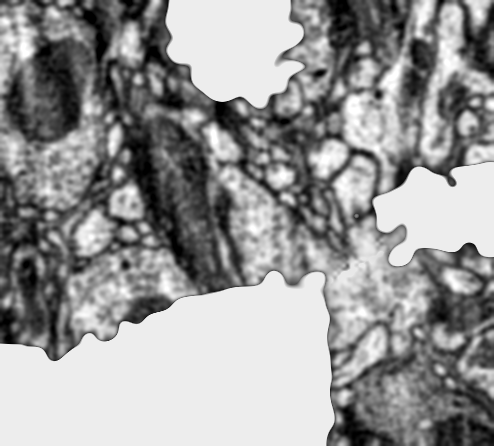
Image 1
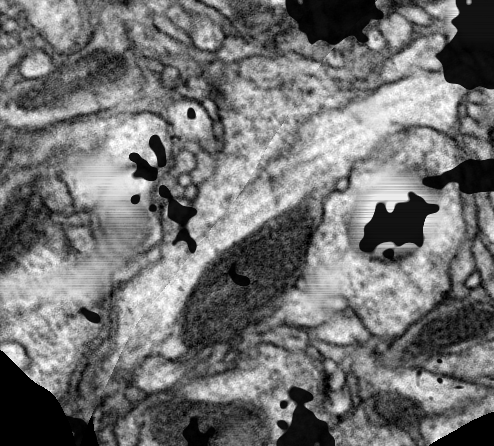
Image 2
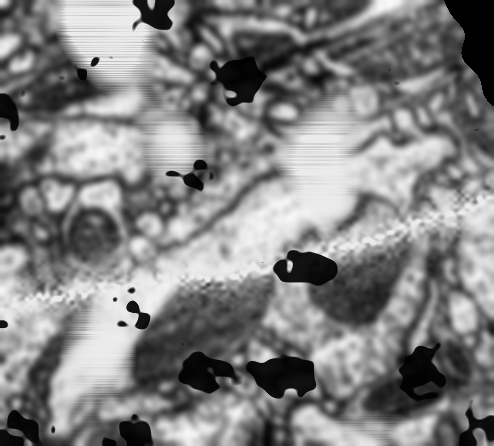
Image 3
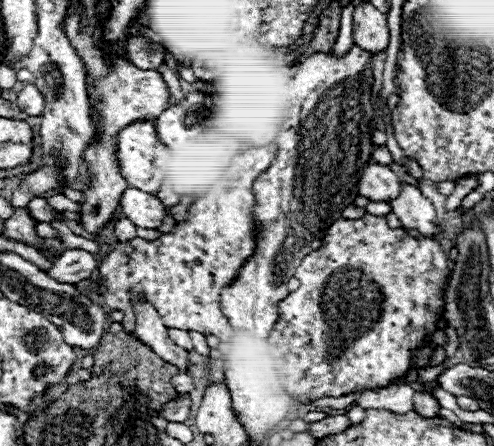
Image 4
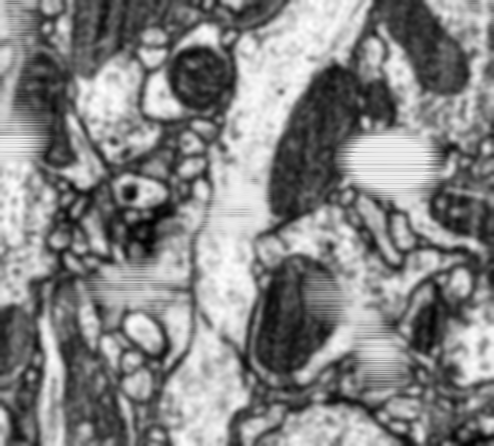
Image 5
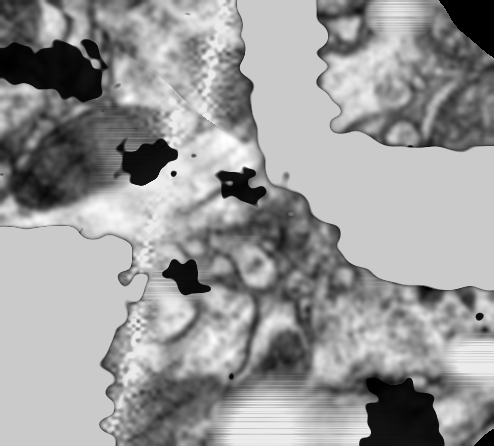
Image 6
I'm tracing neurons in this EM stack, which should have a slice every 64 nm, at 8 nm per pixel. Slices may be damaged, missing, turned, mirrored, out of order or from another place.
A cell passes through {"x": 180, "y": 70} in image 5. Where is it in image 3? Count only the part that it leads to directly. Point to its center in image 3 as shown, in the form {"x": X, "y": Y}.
{"x": 94, "y": 229}

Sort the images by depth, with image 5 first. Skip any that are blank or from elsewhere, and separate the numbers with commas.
5, 6, 3, 2, 4, 1

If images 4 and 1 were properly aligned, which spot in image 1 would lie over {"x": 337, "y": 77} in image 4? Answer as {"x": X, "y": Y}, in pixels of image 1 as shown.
{"x": 164, "y": 103}

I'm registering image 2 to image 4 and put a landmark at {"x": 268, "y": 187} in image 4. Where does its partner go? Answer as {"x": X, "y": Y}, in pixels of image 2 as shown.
{"x": 245, "y": 208}

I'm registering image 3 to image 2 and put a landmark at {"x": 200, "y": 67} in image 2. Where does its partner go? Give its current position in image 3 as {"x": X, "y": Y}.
{"x": 187, "y": 85}

